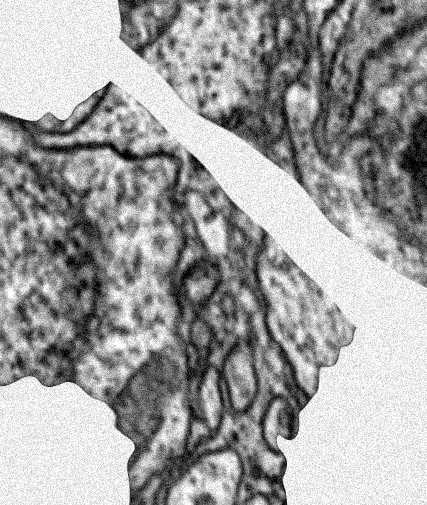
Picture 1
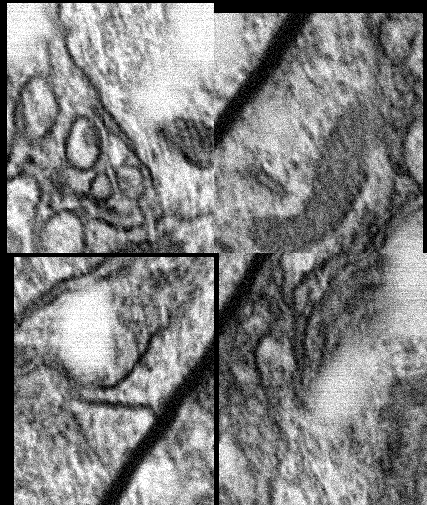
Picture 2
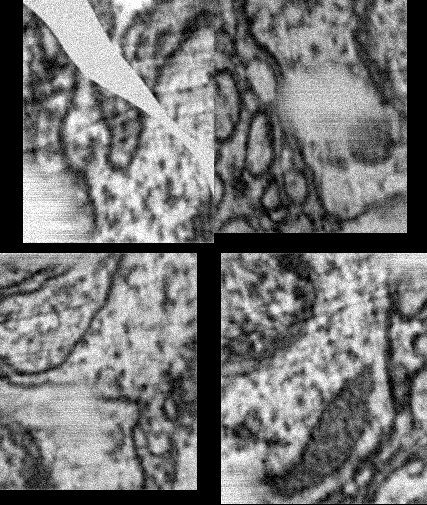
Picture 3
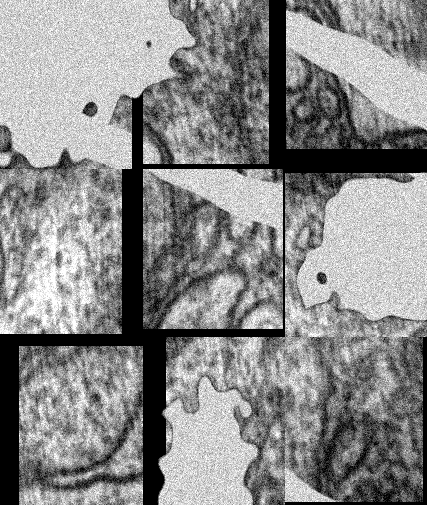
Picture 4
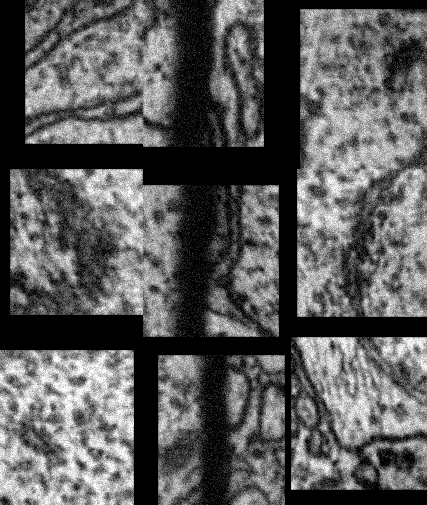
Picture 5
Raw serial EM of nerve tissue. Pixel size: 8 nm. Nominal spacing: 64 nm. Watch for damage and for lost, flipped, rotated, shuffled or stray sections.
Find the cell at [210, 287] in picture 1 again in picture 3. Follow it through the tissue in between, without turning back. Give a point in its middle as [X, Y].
[415, 285]

